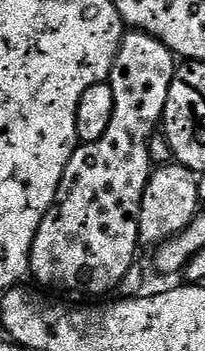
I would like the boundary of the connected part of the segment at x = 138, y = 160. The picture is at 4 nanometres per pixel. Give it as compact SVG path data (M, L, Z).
M133 29L123 34L108 80L114 93L112 121L108 123L108 129L104 131L104 137L100 137L100 141L82 143L75 147L68 161L68 169L64 169L64 177L58 186L54 204L48 209L44 221L40 221L38 232L32 241L30 275L35 279L35 284L58 293L79 291L82 294L79 296L82 297L102 297L105 296L102 295L105 291L113 292L117 289L129 267L136 263L134 254L140 251L138 218L144 189L152 170L149 142L159 130L162 115L166 112L168 89L172 85L175 70L174 52L168 50L155 35Z

